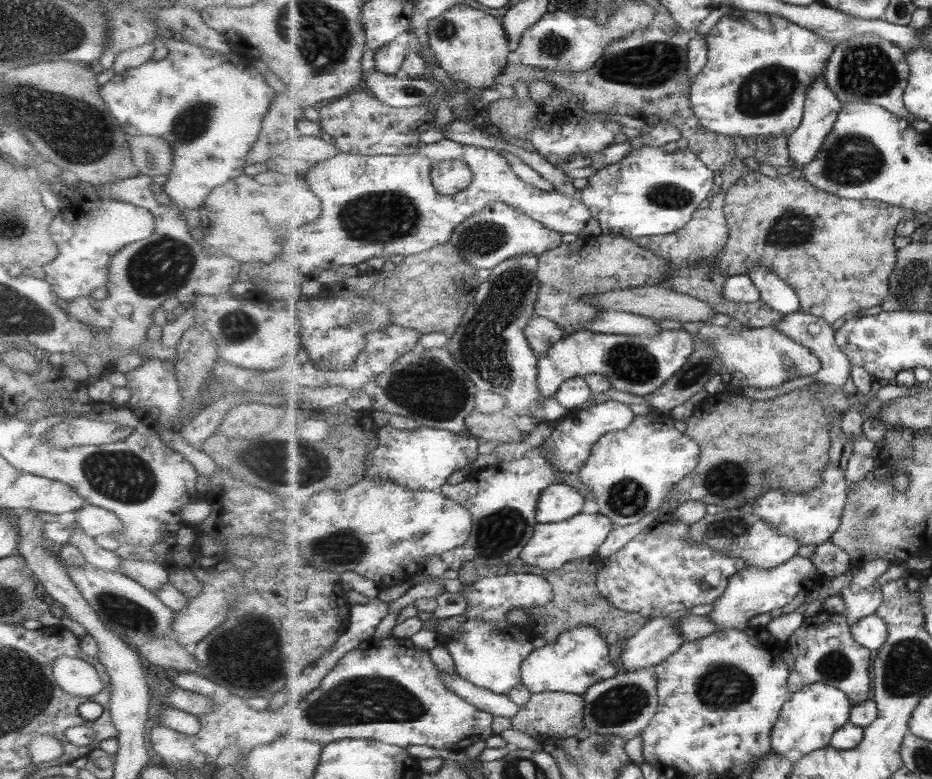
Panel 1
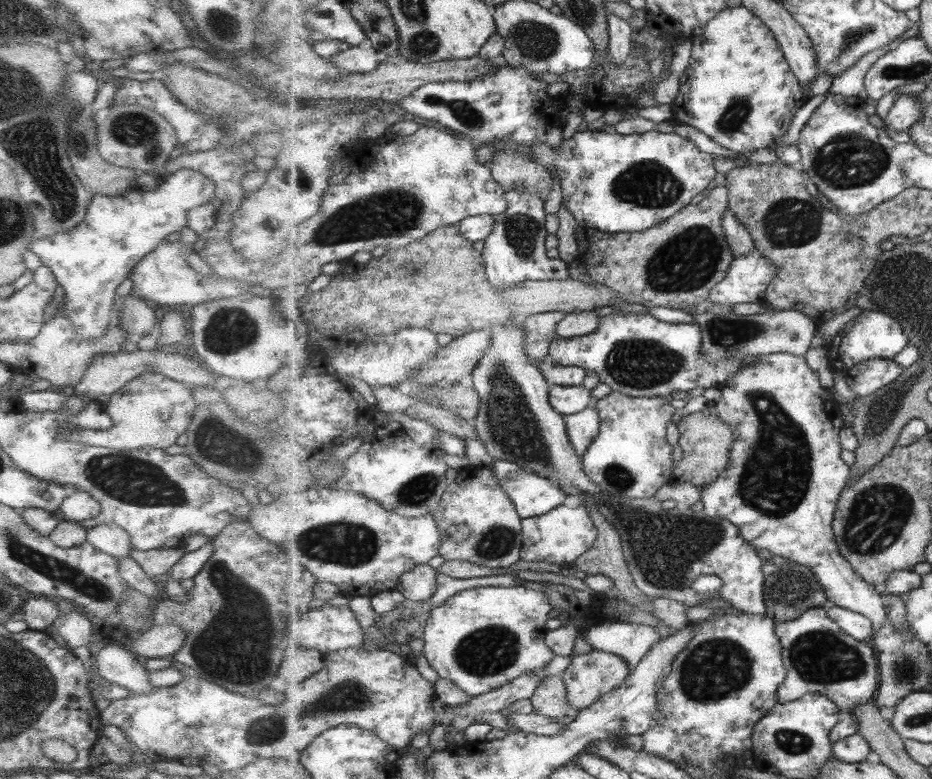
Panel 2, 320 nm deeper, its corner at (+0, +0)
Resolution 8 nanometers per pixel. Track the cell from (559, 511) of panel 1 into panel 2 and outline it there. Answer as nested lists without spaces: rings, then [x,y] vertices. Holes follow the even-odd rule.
[[[496,459],[491,467],[523,519],[550,513],[567,498],[568,493],[552,479],[518,464]]]

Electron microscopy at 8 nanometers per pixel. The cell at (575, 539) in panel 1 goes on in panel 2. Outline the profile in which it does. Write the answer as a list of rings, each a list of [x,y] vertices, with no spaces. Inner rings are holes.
[[[581,504],[575,508],[561,505],[543,516],[524,518],[524,543],[520,557],[522,560],[541,560],[559,565],[574,563],[595,544],[598,537],[598,528],[590,513],[590,510]]]

